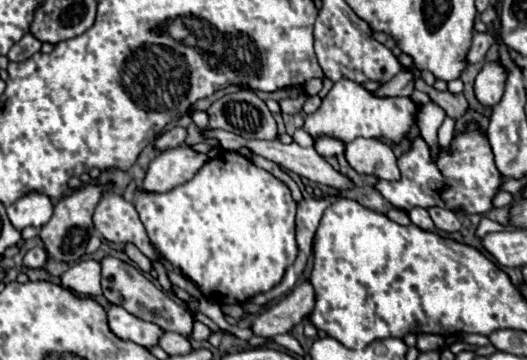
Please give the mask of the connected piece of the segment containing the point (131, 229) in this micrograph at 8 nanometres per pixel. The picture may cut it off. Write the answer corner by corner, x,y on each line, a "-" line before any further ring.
114,192
102,194
94,210
94,226
106,240
124,242
124,244
132,242
150,260
160,262
160,254
150,244
136,208
130,202
126,202
120,194
114,194

